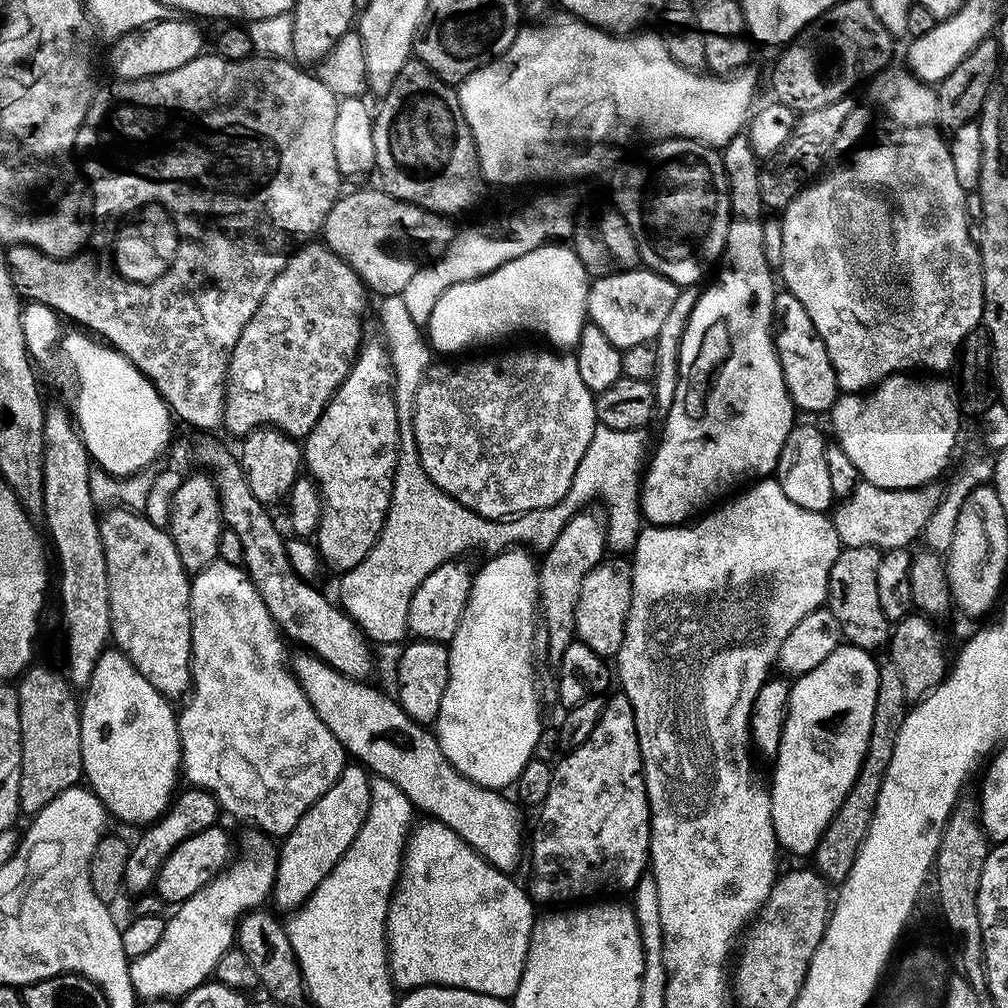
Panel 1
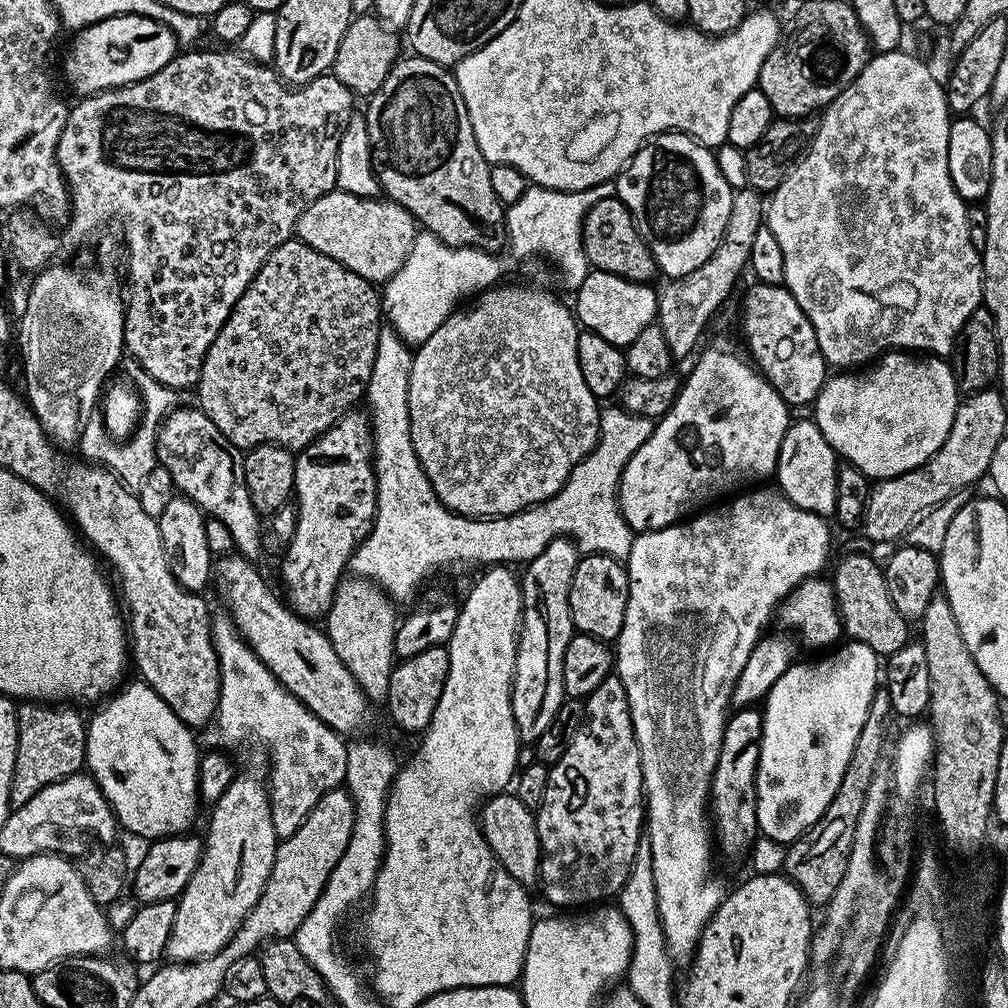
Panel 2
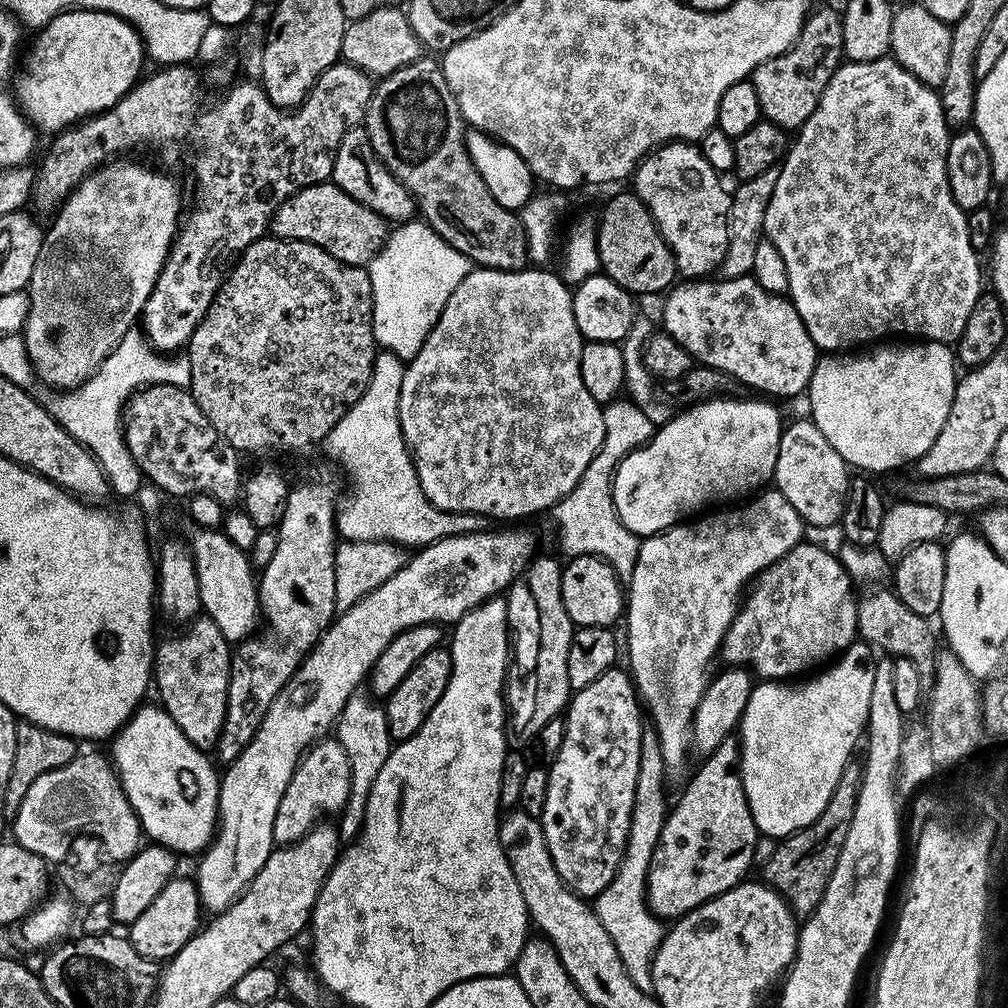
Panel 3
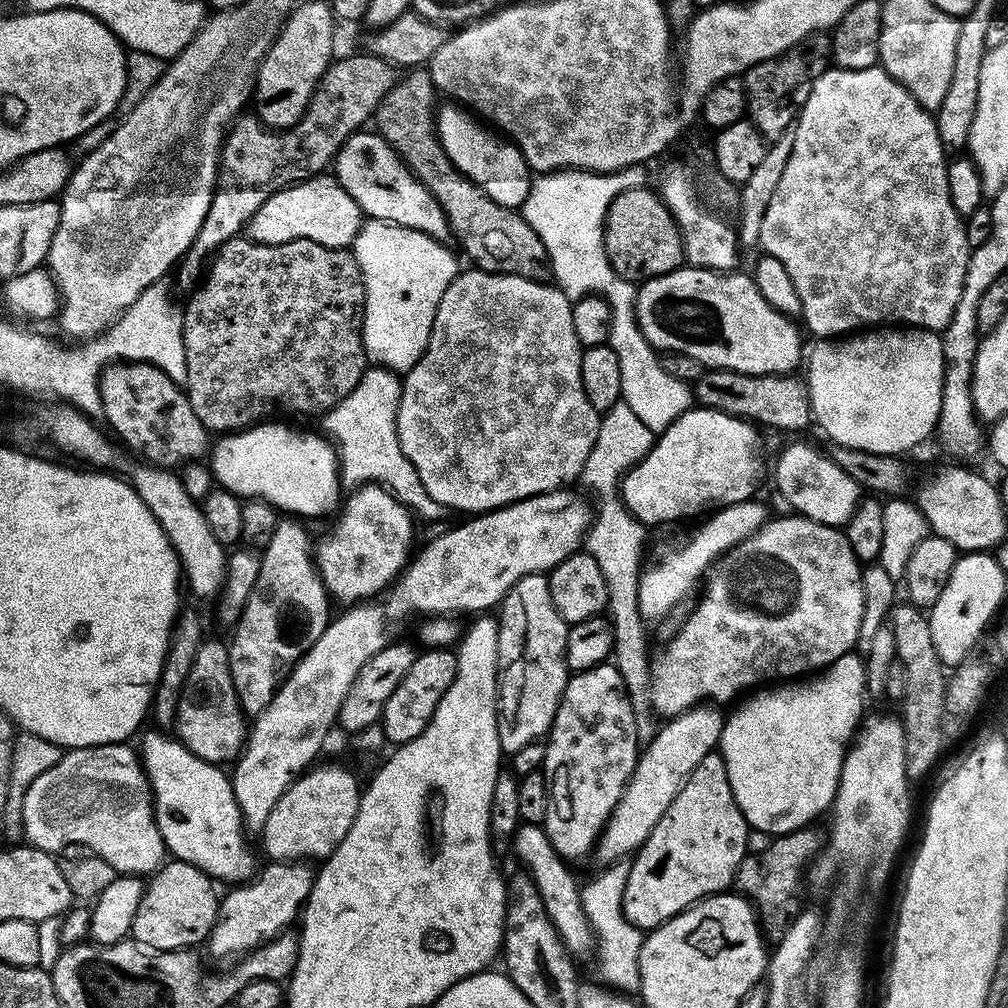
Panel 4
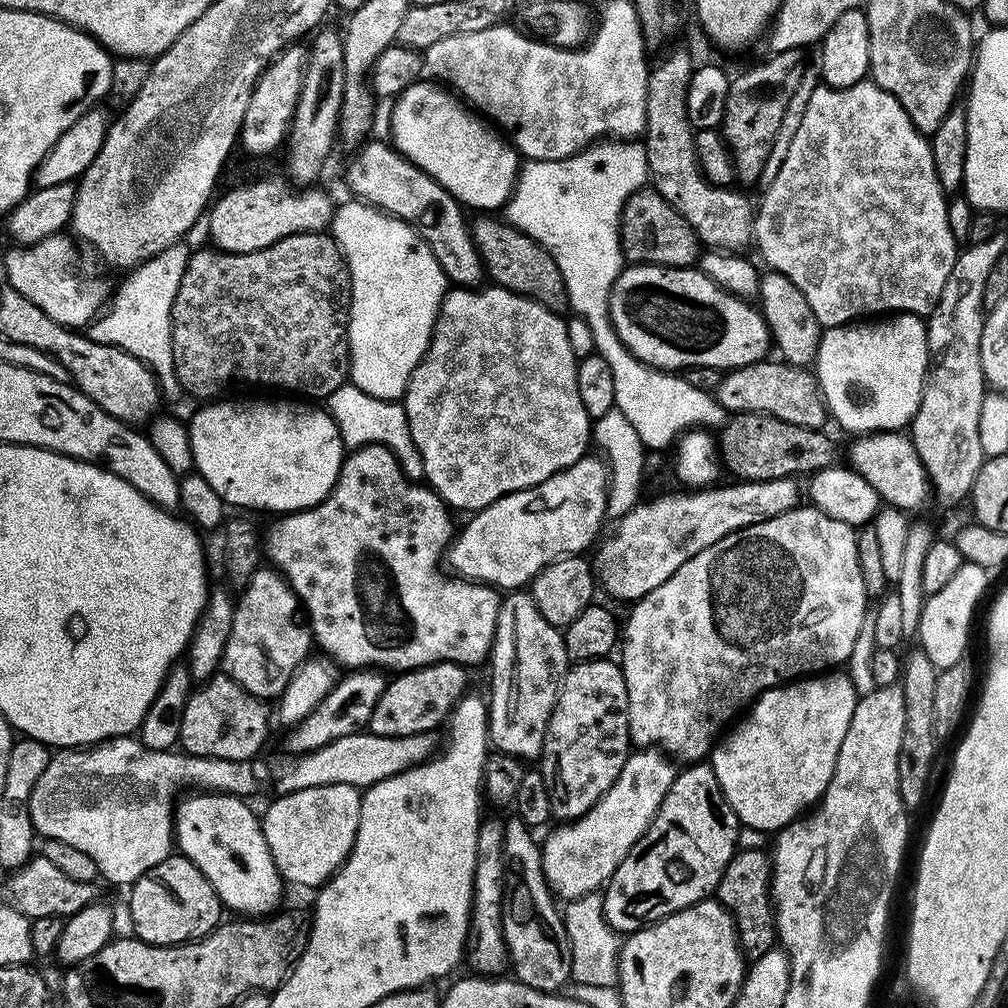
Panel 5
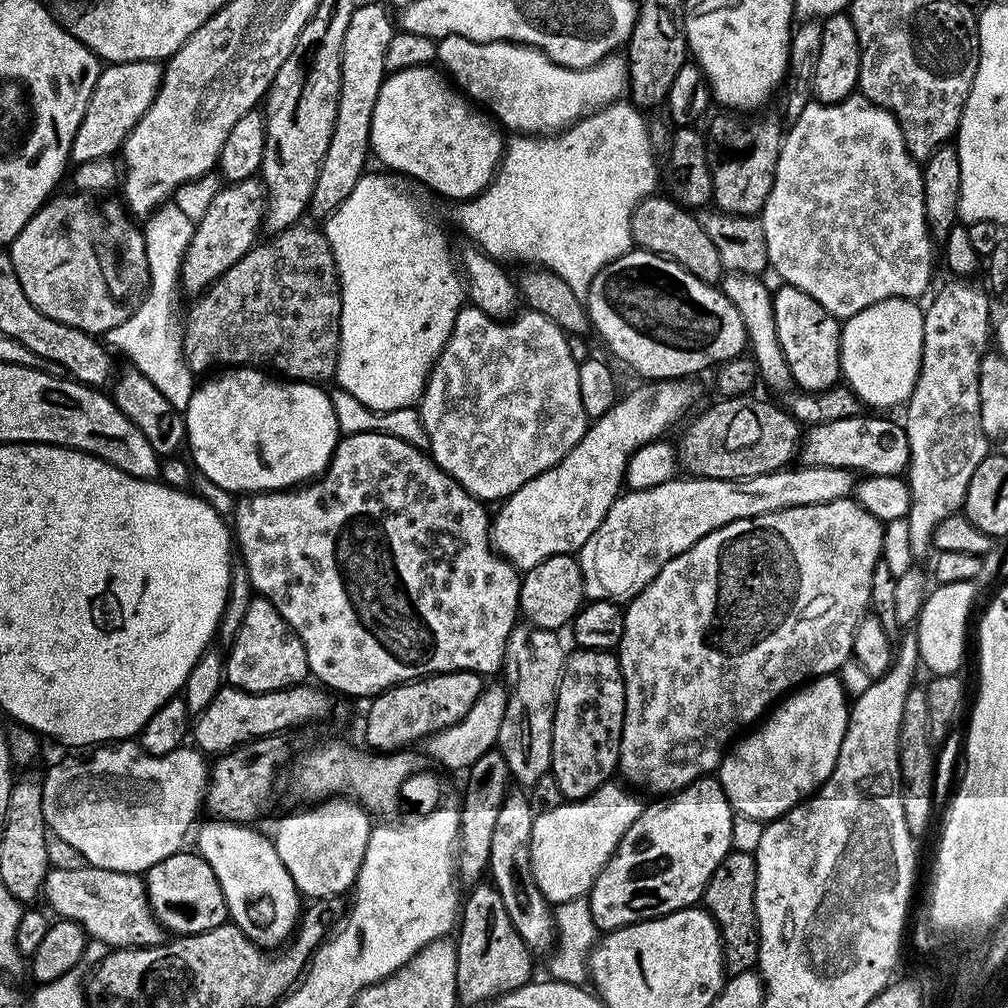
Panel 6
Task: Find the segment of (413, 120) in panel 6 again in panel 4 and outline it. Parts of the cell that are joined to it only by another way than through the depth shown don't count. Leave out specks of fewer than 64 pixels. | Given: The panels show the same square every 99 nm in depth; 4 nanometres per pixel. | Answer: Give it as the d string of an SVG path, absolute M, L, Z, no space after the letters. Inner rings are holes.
M452 102L437 111L436 132L440 135L450 162L454 162L456 171L461 172L467 180L474 181L494 203L513 210L519 209L528 197L534 179L526 158L515 144L489 130L479 119L472 119L476 118L471 111Z

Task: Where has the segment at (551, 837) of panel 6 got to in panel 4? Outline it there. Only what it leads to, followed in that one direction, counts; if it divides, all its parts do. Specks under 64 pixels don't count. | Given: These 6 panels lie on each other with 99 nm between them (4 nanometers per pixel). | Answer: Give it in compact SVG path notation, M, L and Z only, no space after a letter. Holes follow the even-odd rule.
M697 706L659 725L654 739L641 751L634 774L628 779L618 806L596 841L594 856L603 862L615 862L631 857L644 845L658 818L662 818L670 802L678 798L678 790L682 790L694 766L698 766L706 754L717 751L725 719L719 707Z

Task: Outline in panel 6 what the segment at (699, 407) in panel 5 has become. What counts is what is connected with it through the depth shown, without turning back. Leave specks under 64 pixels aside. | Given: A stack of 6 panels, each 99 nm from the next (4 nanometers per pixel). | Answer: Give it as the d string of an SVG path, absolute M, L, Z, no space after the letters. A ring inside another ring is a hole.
M617 102L607 104L599 112L591 112L589 116L577 120L575 124L565 128L563 132L513 135L511 137L513 140L509 144L507 141L503 145L500 167L496 169L496 175L492 177L491 184L479 196L473 196L472 199L463 201L457 207L460 208L456 212L457 226L469 236L470 239L468 240L483 251L485 255L499 262L525 260L523 262L525 265L548 268L554 274L558 274L558 278L562 278L562 282L566 282L566 286L570 286L570 290L574 290L574 294L578 294L581 298L587 297L590 286L594 282L594 274L598 274L598 270L602 270L610 262L614 262L633 247L630 218L634 214L638 201L643 200L646 196L653 195L657 191L656 156L654 154L656 152L649 136L650 124L649 121L644 121L644 116L645 113L631 103Z

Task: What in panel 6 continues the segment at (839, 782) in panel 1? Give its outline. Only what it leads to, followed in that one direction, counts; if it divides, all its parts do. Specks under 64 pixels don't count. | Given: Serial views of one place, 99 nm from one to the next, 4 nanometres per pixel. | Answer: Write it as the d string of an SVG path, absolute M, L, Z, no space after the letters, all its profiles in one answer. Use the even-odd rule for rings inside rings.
M836 674L818 676L791 694L785 695L747 733L749 736L745 740L737 739L721 759L718 779L724 788L724 797L733 809L739 815L767 822L780 819L801 800L811 796L824 783L824 779L831 774L838 762L838 750L842 746L842 738L848 725L849 707L850 697Z

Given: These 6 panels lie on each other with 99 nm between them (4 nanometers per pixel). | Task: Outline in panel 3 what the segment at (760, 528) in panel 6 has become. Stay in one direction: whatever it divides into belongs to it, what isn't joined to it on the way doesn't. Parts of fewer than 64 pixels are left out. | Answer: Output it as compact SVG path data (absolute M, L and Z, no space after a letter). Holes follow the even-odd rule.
M808 543L795 544L781 560L775 560L765 572L760 573L747 589L720 646L719 655L722 660L724 656L725 665L743 666L755 673L761 681L784 682L789 678L799 677L796 675L807 668L815 669L839 657L857 639L857 601L854 596L852 600L854 585L847 570L841 566L839 555L835 551L827 552L816 544Z

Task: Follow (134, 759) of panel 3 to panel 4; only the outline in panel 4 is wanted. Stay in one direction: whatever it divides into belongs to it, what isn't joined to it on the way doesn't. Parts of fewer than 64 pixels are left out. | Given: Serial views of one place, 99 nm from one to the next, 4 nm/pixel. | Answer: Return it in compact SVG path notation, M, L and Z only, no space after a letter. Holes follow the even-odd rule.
M152 731L156 732L143 733L144 745L139 745L138 752L142 757L144 772L148 776L148 785L152 787L152 809L156 811L156 825L164 840L165 849L175 859L198 866L213 881L229 880L229 885L236 886L253 879L258 863L256 864L255 854L248 849L249 837L244 827L244 816L234 798L234 785L229 773L223 772L223 767L190 754L190 750L186 750L179 739L167 740L163 731Z

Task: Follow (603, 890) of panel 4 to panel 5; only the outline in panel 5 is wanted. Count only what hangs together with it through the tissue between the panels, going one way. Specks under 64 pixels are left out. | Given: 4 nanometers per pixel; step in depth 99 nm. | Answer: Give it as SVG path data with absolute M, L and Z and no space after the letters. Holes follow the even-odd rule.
M603 895L581 896L563 905L564 929L572 955L572 980L586 986L613 986L620 978L621 937L606 922Z

